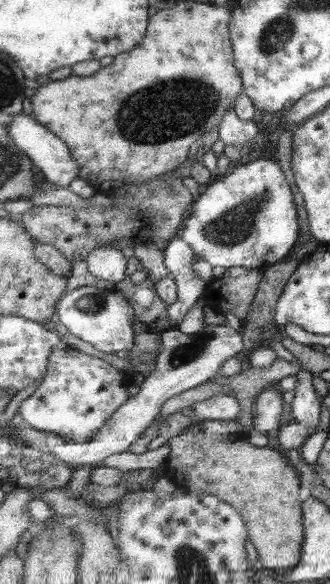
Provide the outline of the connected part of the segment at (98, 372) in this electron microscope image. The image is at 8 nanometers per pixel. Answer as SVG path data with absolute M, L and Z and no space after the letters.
M62 343L53 350L48 373L40 386L25 399L18 413L32 429L55 433L68 441L90 442L128 400L126 389L130 384L127 372Z

